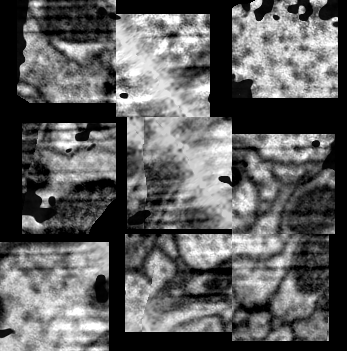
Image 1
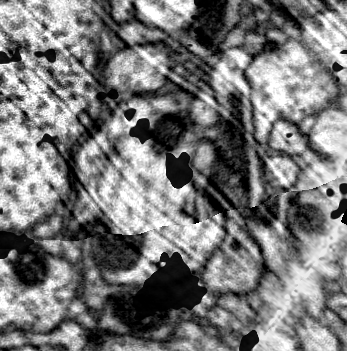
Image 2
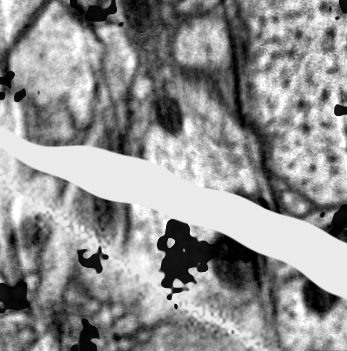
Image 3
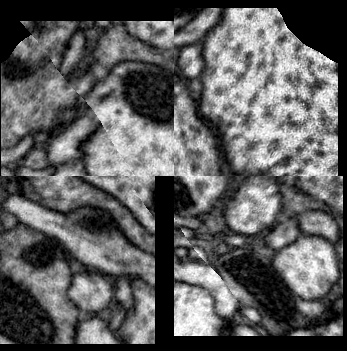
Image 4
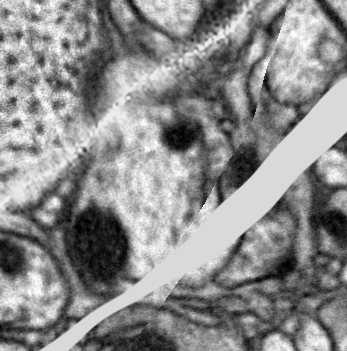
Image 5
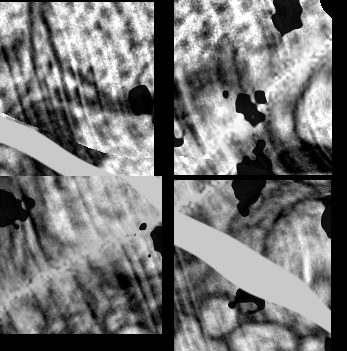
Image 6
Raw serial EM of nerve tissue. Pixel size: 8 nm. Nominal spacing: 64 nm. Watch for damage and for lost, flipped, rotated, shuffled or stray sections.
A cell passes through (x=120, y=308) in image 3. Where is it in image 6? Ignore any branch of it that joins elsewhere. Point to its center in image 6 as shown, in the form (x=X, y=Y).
(x=60, y=299)

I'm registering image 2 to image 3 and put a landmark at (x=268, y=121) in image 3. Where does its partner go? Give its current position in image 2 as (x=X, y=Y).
(x=71, y=137)

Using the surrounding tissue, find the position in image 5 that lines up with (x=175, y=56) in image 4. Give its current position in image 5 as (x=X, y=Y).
(x=56, y=227)

